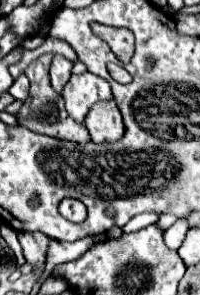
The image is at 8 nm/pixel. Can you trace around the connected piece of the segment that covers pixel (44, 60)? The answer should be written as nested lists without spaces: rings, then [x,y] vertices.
[[[42,54],[40,58],[36,58],[28,68],[26,68],[26,76],[30,80],[30,96],[28,100],[24,100],[22,108],[18,110],[16,118],[18,118],[18,124],[32,130],[32,132],[38,132],[38,134],[46,134],[46,136],[52,136],[52,138],[58,138],[58,140],[70,140],[70,142],[88,142],[90,140],[90,134],[88,130],[80,124],[80,122],[74,122],[74,118],[70,118],[70,114],[66,112],[64,108],[64,98],[52,88],[50,84],[50,76],[48,76],[48,68],[50,68],[50,62],[52,62],[54,54]]]

